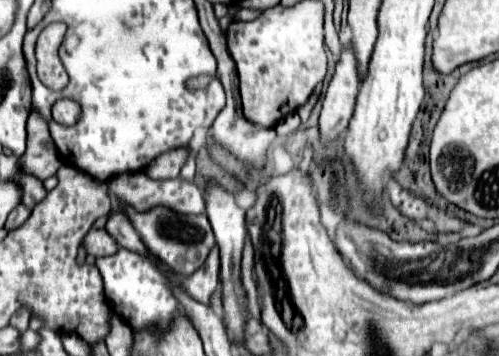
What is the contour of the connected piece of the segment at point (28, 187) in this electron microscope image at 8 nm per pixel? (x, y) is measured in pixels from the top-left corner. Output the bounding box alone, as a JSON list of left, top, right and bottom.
[19,174,47,210]

